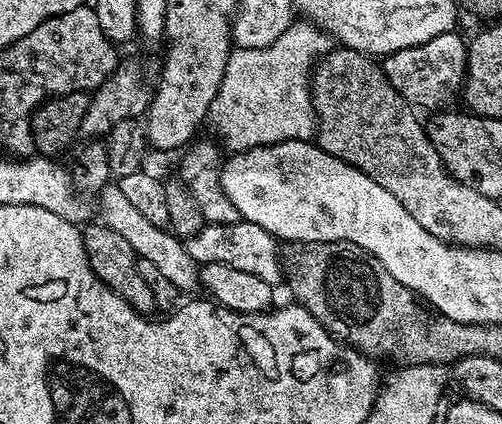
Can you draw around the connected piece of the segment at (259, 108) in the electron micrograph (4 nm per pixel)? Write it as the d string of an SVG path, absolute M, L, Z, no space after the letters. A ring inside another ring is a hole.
M295 22L266 48L230 51L223 82L207 117L208 127L217 131L216 139L230 153L288 140L312 141L319 121L313 111L311 77L317 61L329 51L329 33L308 22Z

